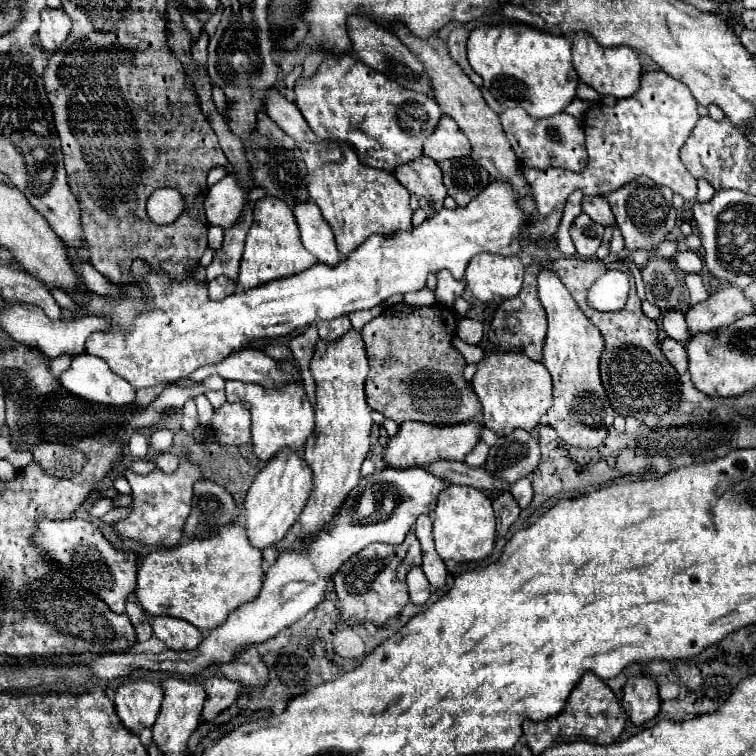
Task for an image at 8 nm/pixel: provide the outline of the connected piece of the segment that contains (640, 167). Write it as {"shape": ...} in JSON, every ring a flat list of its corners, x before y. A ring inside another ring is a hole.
{"shape":[[650,71,642,75,642,85,640,89,634,93,634,97,630,99,620,99,614,107,600,107,594,105,586,111,584,115,584,133,586,136,586,150,588,161,586,169,582,173,572,173,572,171,564,171,564,169,548,169,548,171,540,171,540,169,526,169,526,181,532,187,532,195,536,199,538,205,538,233,534,233,534,237,540,239,548,239,556,233,560,217,562,217,562,209,564,203,568,199,568,195,574,189,582,189,584,195,606,195,612,189,632,181,632,177,640,177,646,175,652,181,656,181,658,185,666,185,672,189,672,193,680,193,686,201,694,201,696,199,696,179,690,177,690,173,686,171,684,163,678,157,680,147,684,145,684,141,688,139,690,131,694,129,698,121,698,113,696,113,696,99,692,97,690,89,686,89,684,83,680,83,678,79,674,79,672,75,664,73,664,71]]}

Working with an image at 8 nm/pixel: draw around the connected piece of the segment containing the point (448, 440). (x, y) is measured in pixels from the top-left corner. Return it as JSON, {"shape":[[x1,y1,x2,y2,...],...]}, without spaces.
{"shape":[[406,421,400,425,400,433,388,441,388,447,384,451,384,461,388,467,406,469,406,467,418,467,430,461,464,461,464,457,476,447,480,441,480,423,468,421,460,425,428,425,420,421]]}

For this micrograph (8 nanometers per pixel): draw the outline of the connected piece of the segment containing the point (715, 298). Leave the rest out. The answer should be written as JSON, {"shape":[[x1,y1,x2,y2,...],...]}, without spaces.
{"shape":[[728,285,716,293,712,293,706,301,690,307,684,317,688,325,688,333,712,333,720,327,728,327,740,317,754,313,752,301,744,297,740,287]]}

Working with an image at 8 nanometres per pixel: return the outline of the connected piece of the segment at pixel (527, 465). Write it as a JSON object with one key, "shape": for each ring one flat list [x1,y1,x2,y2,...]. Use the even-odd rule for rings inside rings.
{"shape":[[516,429,510,435,498,437,490,447,484,469,504,483,516,483,522,477,528,477,540,461,540,447,536,439,524,429]]}

